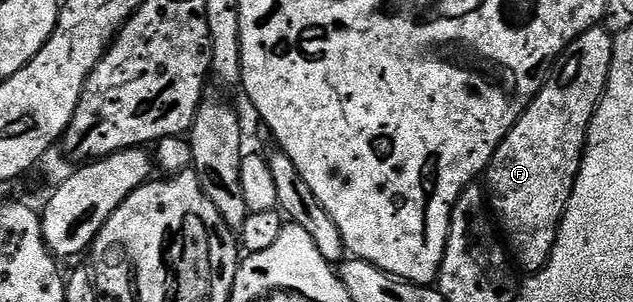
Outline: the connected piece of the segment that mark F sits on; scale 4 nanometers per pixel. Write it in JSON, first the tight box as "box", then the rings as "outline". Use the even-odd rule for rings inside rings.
{"box":[486,24,614,275],"outline":[[[597,24],[586,33],[579,34],[556,59],[548,77],[544,80],[540,93],[526,108],[526,112],[522,112],[514,128],[510,128],[510,132],[494,152],[492,163],[488,165],[486,193],[491,213],[503,237],[507,239],[506,246],[515,265],[521,271],[524,269],[525,275],[538,273],[550,260],[550,252],[556,243],[564,209],[570,200],[584,159],[584,145],[588,142],[588,126],[592,122],[592,117],[596,115],[596,109],[604,95],[613,56],[614,38],[603,25]]]}

